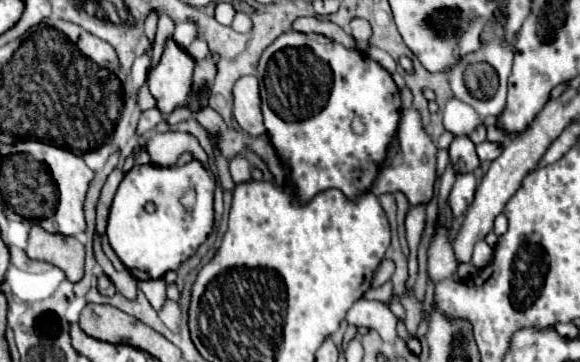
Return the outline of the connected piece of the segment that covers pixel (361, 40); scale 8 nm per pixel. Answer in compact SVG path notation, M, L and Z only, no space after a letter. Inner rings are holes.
M355 18L351 22L351 36L357 40L357 50L365 52L367 44L369 44L369 38L371 38L371 26L369 26L369 22L361 20L361 18Z

